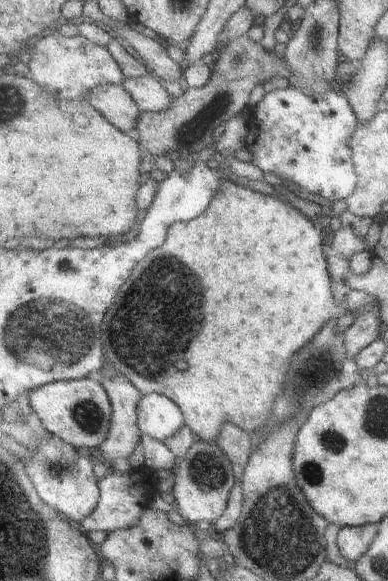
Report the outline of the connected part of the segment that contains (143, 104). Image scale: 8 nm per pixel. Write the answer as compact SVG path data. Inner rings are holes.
M150 73L145 77L137 79L126 78L124 86L127 87L127 91L131 93L133 99L137 101L141 111L163 113L163 111L167 111L167 109L171 109L171 107L173 107L174 97L171 95L171 91L169 91L166 85L163 85L159 79L154 79Z

